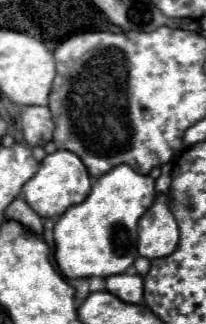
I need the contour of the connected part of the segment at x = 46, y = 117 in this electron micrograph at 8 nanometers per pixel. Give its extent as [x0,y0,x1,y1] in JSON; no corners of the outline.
[22,106,54,146]

